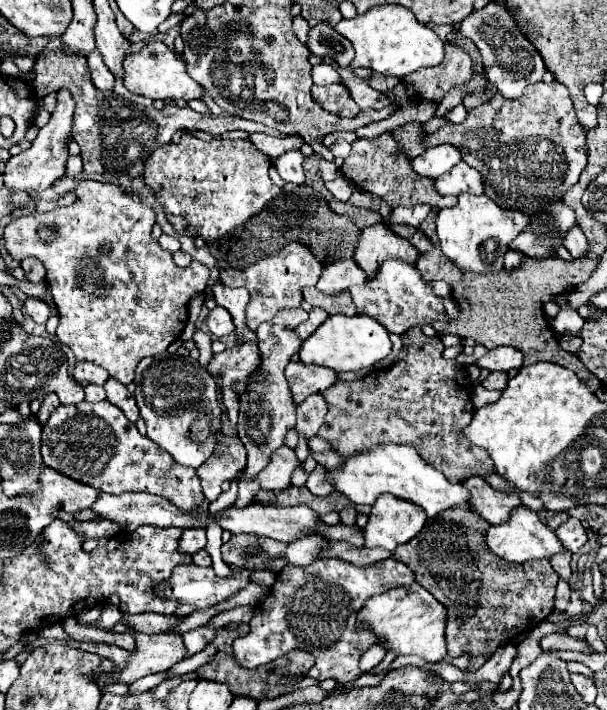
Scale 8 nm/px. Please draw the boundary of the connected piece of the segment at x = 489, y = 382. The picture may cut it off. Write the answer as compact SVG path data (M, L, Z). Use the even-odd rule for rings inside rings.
M494 371L482 381L482 387L486 387L486 389L506 389L506 383L508 383L508 375L502 373L502 371Z

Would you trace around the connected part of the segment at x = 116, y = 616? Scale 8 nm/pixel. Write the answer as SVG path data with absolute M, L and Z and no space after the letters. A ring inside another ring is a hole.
M106 603L102 611L104 611L104 613L102 613L99 623L92 626L109 631L112 629L112 625L114 625L114 623L118 623L120 621L120 609L116 605L112 605L112 603Z

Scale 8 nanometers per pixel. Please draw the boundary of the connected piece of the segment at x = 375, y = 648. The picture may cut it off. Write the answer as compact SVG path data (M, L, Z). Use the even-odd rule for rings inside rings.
M380 643L372 645L372 647L362 655L362 659L360 659L360 671L362 671L362 673L368 673L370 669L374 669L374 667L384 659L384 655L386 655L386 647L384 647L384 645L380 645Z

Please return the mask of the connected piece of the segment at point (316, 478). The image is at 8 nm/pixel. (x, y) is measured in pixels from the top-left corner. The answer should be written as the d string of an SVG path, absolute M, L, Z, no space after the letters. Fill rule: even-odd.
M318 465L312 473L310 473L310 477L308 477L308 481L306 481L306 487L316 495L316 497L328 497L332 491L330 491L330 485L324 481L324 467L322 465Z

